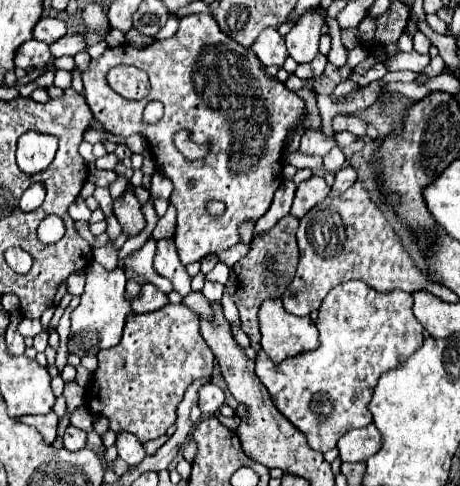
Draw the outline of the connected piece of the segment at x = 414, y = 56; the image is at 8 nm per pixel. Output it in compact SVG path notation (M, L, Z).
M417 51L411 53L397 53L395 57L389 57L385 61L387 71L401 71L401 69L411 69L415 73L421 73L429 65L429 55L421 55Z

